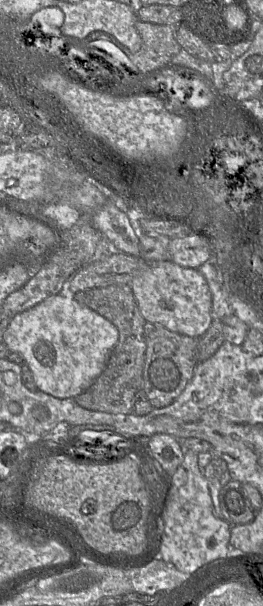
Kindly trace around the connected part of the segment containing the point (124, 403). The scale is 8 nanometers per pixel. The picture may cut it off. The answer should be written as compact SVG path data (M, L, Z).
M115 284L77 292L74 299L86 305L111 323L119 332L119 339L109 357L108 363L84 392L74 397L75 402L86 409L108 413L133 413L135 394L143 389L143 368L146 341L144 336L145 319L140 313L132 288L129 284Z

